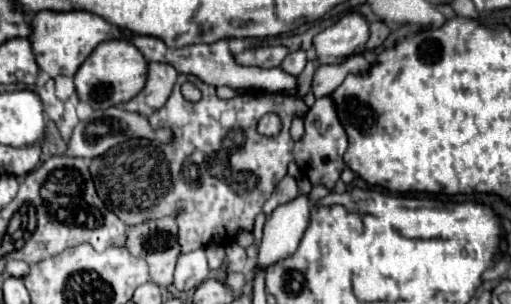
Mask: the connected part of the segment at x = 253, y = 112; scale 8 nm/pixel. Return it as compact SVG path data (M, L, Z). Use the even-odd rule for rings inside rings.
M180 74L168 102L148 118L154 130L172 128L174 142L158 144L156 140L148 138L130 138L126 142L120 142L110 152L90 160L90 176L94 178L94 186L106 208L122 218L122 222L126 222L128 226L172 214L178 222L180 254L206 248L212 242L228 246L240 232L252 232L254 218L262 212L262 204L270 198L276 184L286 176L286 166L292 160L294 148L294 140L290 138L290 122L294 114L306 114L306 110L306 104L290 94L248 92L238 94L232 100L222 100L216 96L214 86L208 86L194 76ZM184 82L192 82L204 98L200 102L188 102L180 92ZM266 112L280 114L282 132L278 136L268 138L256 132L256 124Z

